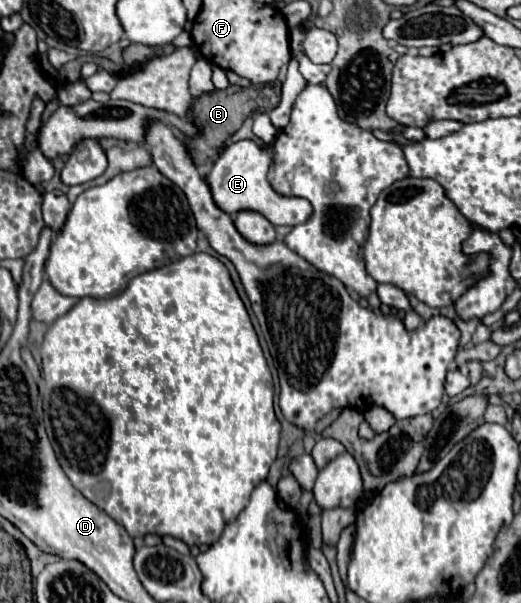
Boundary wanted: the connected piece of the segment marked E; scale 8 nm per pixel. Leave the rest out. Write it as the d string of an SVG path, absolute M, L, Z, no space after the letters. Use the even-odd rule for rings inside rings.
M238 140L226 144L220 150L210 172L204 176L206 184L210 186L214 204L226 214L238 214L244 210L258 212L274 226L278 224L296 226L300 222L306 222L308 214L312 214L312 206L308 206L308 200L304 198L284 198L276 194L266 180L270 164L272 164L272 150L262 144L256 144L252 140Z

